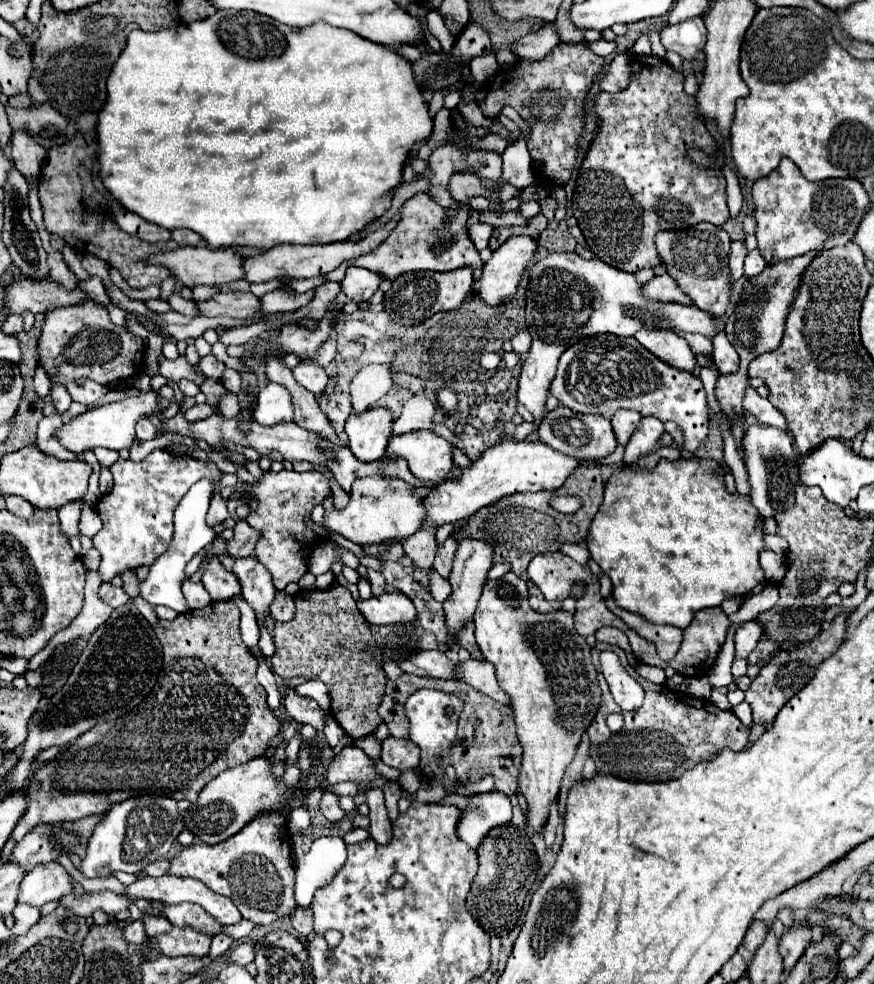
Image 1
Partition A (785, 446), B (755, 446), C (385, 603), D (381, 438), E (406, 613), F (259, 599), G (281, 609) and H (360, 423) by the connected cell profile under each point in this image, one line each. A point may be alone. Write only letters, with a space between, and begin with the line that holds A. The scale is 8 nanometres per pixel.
A B
C E
D H
F
G

